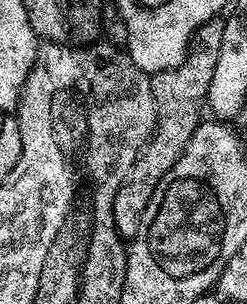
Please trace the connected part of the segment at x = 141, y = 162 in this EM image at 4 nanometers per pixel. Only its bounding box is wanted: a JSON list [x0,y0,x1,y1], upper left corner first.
[114,16,225,240]

